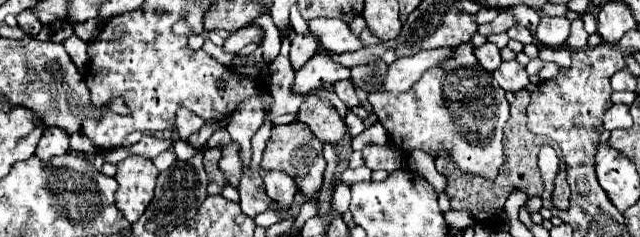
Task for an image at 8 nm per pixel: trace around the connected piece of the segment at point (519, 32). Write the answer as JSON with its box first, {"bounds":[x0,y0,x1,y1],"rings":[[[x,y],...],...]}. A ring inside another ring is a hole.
{"bounds":[507,26,535,44],"rings":[[[513,26],[513,28],[509,28],[507,30],[507,34],[509,34],[509,38],[511,40],[519,40],[521,44],[533,44],[535,42],[535,38],[533,38],[533,34],[525,28],[525,26]]]}

